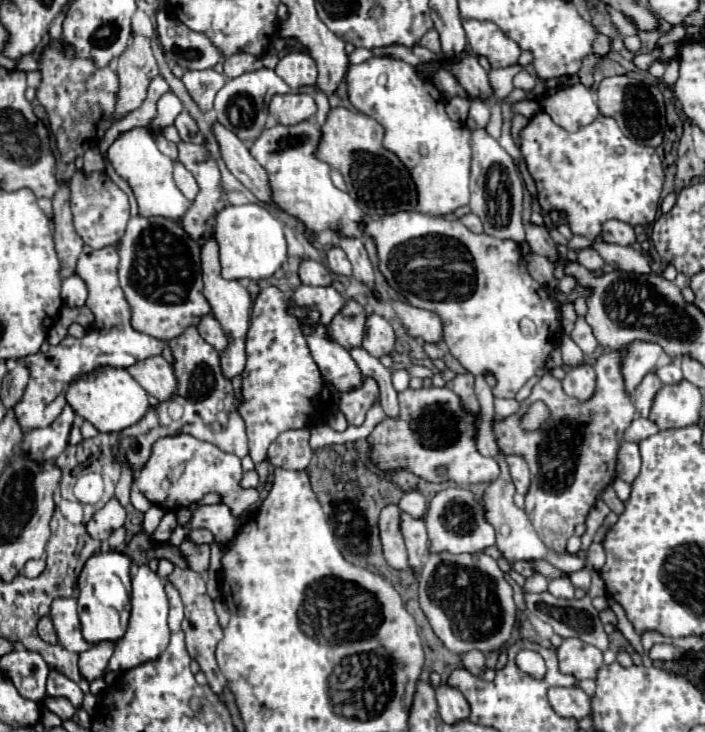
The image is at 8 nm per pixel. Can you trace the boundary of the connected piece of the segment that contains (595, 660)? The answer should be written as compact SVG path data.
M564 639L556 653L560 671L576 679L594 679L602 667L602 651L580 639Z

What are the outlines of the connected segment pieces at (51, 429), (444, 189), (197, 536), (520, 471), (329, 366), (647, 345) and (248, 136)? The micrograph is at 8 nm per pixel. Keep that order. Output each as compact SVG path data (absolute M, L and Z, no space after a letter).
M66 405L60 417L52 425L44 429L32 429L24 437L22 447L26 447L30 455L38 455L38 459L56 459L68 445L74 417L76 417L76 411L70 405Z
M372 57L360 65L352 65L348 75L348 95L350 103L364 115L376 119L386 129L384 147L394 151L398 159L406 165L410 175L414 175L414 183L418 187L418 211L426 215L448 215L454 213L458 207L468 205L470 199L470 129L448 117L446 113L446 99L442 93L422 79L416 69L400 59L388 57Z
M190 529L190 531L188 531L188 539L190 539L192 543L196 543L196 545L212 543L212 541L214 541L214 537L210 535L210 531L206 531L206 529Z
M510 455L508 465L510 465L510 473L512 473L512 481L514 481L516 491L520 495L526 495L530 489L530 471L528 471L526 461L518 455Z
M328 325L314 327L314 331L306 335L306 343L322 377L330 385L334 385L340 393L358 387L362 373L354 359L350 359L350 353L330 337Z
M634 341L630 345L630 355L626 355L626 363L622 367L622 375L626 375L626 387L634 391L644 375L652 371L658 359L664 355L664 349L652 341Z
M258 69L258 71L250 71L250 73L244 73L240 77L234 77L230 81L226 81L226 85L218 91L216 95L216 101L214 101L214 109L218 113L218 121L234 131L242 141L254 141L262 129L266 127L266 117L268 117L268 105L270 105L270 99L276 95L276 93L288 93L290 87L276 75L274 69Z

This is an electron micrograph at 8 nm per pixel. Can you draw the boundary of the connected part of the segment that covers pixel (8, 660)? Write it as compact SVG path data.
M18 647L2 657L2 667L10 671L14 687L18 693L32 701L42 701L46 695L46 679L50 675L50 665L36 651Z

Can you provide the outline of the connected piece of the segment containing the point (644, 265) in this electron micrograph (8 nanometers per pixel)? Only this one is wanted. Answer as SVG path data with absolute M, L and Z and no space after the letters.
M596 241L592 245L606 263L610 263L618 271L634 271L638 275L650 273L650 257L644 251L636 251L634 247L624 245L610 245L604 241Z

